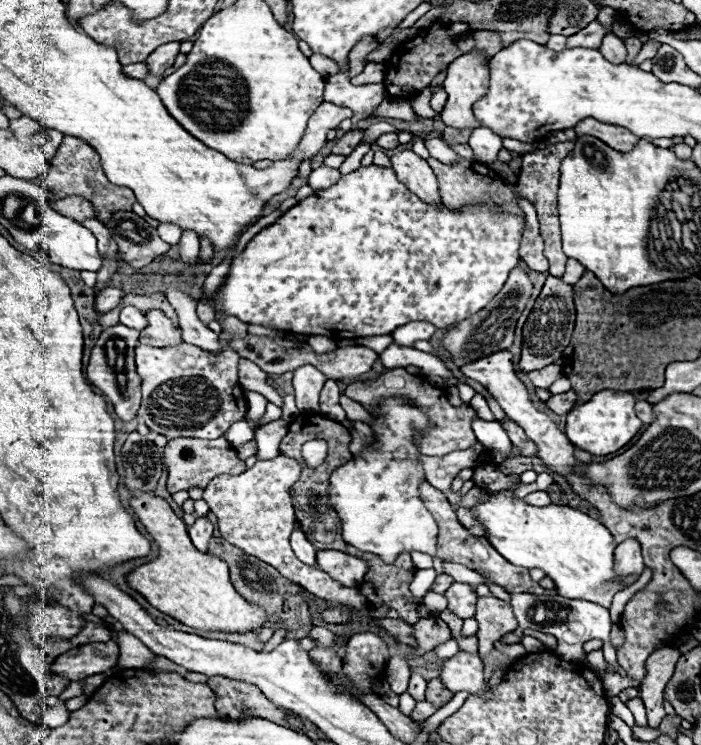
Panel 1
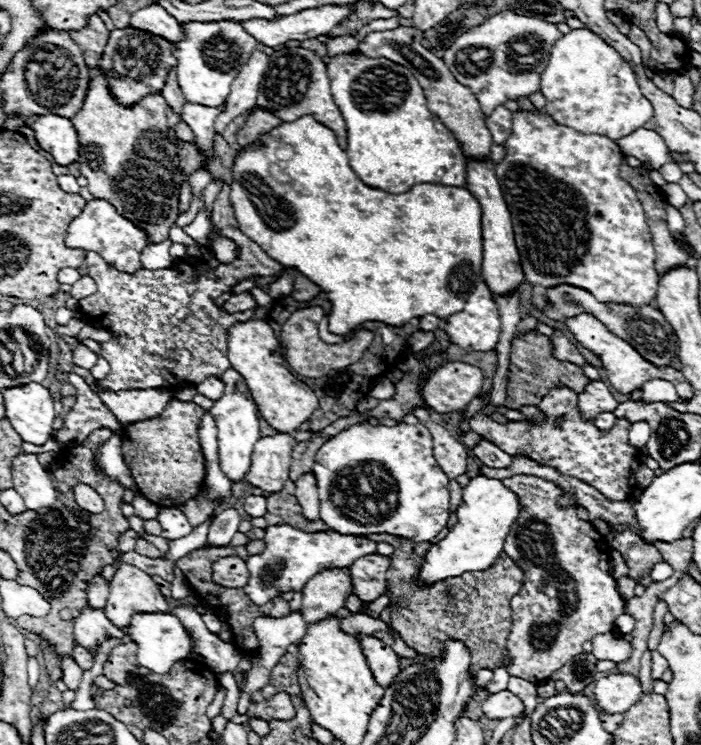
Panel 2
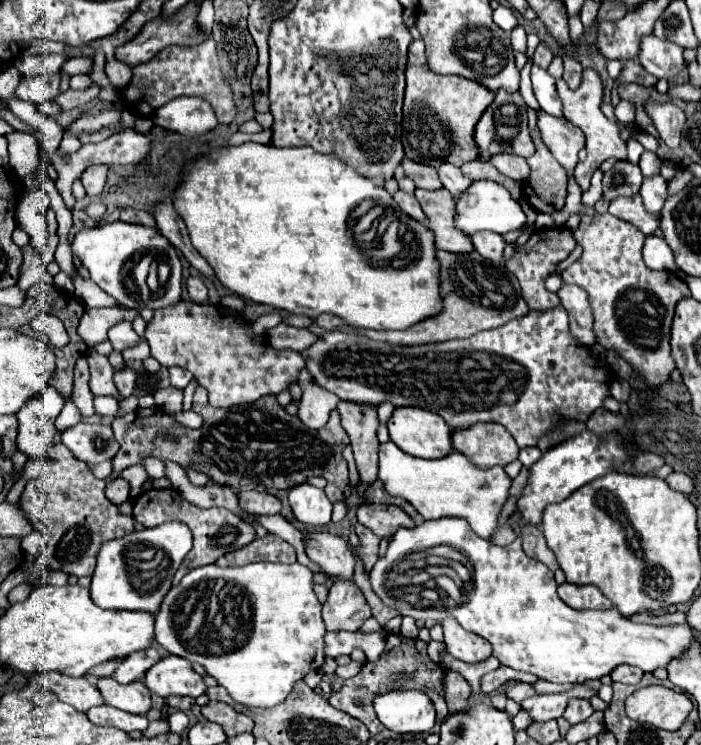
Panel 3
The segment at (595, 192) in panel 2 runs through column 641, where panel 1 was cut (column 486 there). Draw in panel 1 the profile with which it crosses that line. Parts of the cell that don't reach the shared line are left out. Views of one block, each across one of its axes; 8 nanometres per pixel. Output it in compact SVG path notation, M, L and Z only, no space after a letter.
M360 166L358 170L344 174L340 182L326 190L318 190L314 196L300 200L296 206L292 206L288 212L284 212L274 224L262 228L248 244L246 248L232 258L228 276L222 290L216 290L212 298L206 302L224 316L236 316L238 320L246 324L258 324L274 330L284 332L298 332L308 336L328 336L330 340L342 340L342 338L364 338L364 336L382 336L392 334L398 326L404 326L408 322L430 322L436 328L448 328L458 324L460 320L466 320L468 316L476 314L480 308L484 308L506 284L508 274L514 266L520 262L520 240L524 232L524 218L508 212L498 212L494 206L488 204L470 204L462 206L460 210L450 210L446 206L432 206L422 202L416 194L412 194L402 182L396 180L396 174L390 168L380 166Z

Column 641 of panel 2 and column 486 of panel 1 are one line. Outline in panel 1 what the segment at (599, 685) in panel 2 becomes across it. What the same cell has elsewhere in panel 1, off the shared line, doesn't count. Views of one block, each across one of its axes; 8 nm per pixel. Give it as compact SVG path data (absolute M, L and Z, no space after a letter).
M458 652L450 660L444 662L440 678L444 686L450 692L468 692L476 696L488 696L490 686L484 682L484 672L482 672L482 660L478 654L466 654Z

